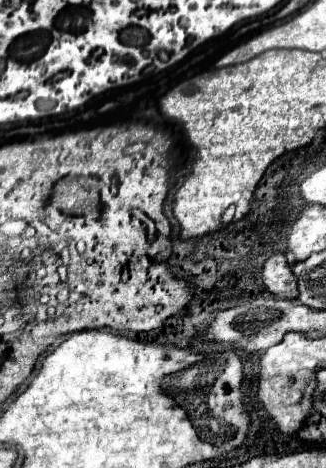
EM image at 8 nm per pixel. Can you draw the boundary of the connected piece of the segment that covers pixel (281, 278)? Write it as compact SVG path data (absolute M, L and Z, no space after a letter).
M275 253L265 261L263 267L265 287L279 299L297 299L297 277L293 275L283 253Z

